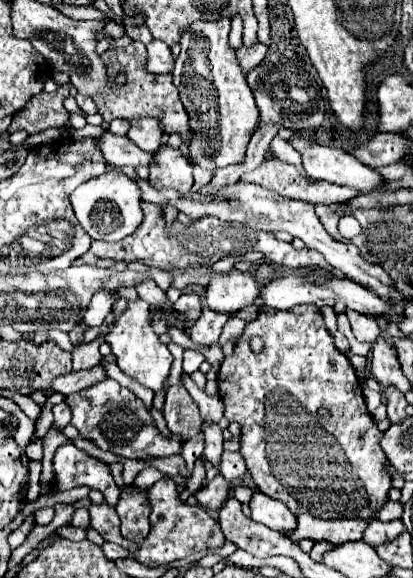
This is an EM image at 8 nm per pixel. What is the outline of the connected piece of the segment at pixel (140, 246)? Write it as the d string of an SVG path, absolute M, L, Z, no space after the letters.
M142 202L142 210L144 210L144 220L140 224L140 228L130 234L128 238L120 240L120 242L92 242L90 250L86 254L82 254L80 258L76 258L76 266L78 264L94 264L94 266L104 266L106 262L110 264L110 260L124 260L124 262L132 262L132 260L144 260L146 266L156 266L156 268L178 268L184 270L190 264L214 264L224 256L242 256L250 250L260 250L266 260L288 266L288 268L322 268L338 278L342 278L344 274L340 274L338 270L332 270L332 266L328 262L324 262L324 258L320 254L316 254L316 250L296 250L292 244L280 242L276 240L272 234L266 232L256 232L252 228L240 226L240 224L232 224L232 222L222 222L218 218L202 218L196 220L194 224L180 224L176 222L176 226L172 226L172 236L164 234L164 218L162 218L162 210L156 204L150 202Z

